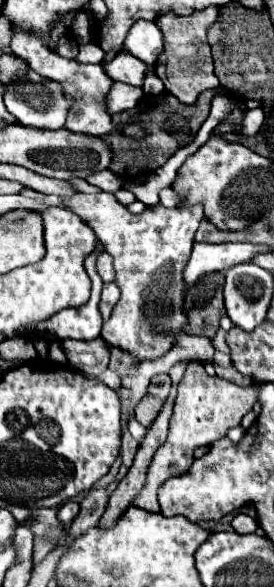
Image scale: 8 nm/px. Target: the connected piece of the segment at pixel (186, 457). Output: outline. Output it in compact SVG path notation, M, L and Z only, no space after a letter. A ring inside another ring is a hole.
M202 361L188 363L186 375L178 385L174 415L170 419L170 431L166 443L156 451L154 459L148 467L146 482L133 505L141 509L159 512L158 489L172 477L184 475L190 465L194 463L194 449L202 445L210 445L226 435L230 427L238 427L242 417L252 409L256 403L256 389L252 387L238 387L226 379L210 377L204 369Z

